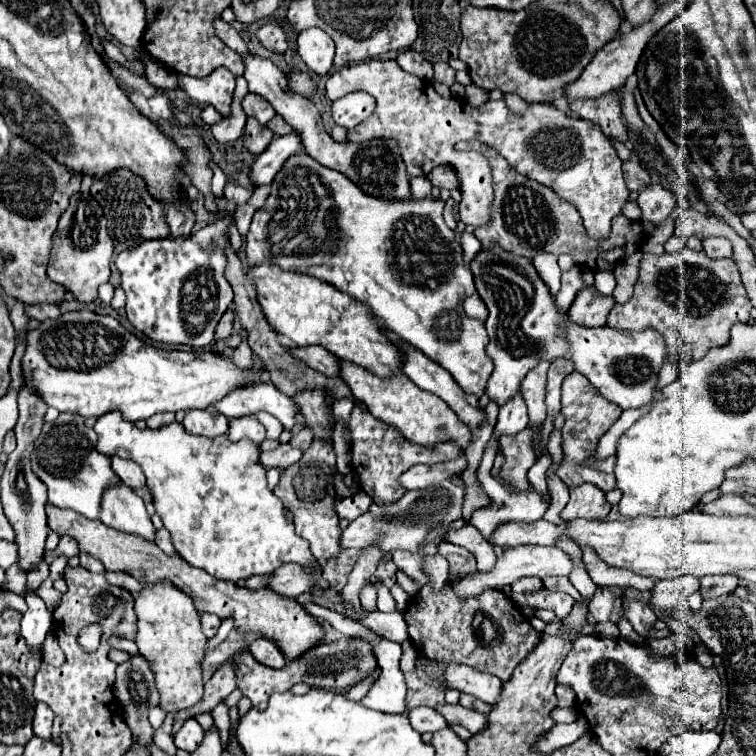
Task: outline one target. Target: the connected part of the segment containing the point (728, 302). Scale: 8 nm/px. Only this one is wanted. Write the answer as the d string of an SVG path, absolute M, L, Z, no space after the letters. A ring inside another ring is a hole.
M684 247L680 253L642 255L634 295L624 305L614 305L606 325L622 331L658 329L666 343L666 359L674 365L698 361L712 347L730 341L734 323L748 323L752 303L732 259L708 259L704 251Z

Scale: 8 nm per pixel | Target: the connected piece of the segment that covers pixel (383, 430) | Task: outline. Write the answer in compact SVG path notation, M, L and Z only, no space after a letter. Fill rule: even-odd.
M354 405L346 427L350 431L350 441L352 441L350 457L358 485L380 505L390 505L392 501L398 501L406 493L406 489L398 483L398 477L400 473L408 471L412 465L442 463L448 459L456 459L460 455L460 451L456 449L456 445L452 445L452 441L444 441L444 445L436 445L436 449L424 449L416 443L410 443L408 439L402 437L402 433L396 427L374 419L368 411L362 409L362 405Z

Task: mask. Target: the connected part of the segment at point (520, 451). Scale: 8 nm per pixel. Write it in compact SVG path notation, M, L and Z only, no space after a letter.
M524 429L514 437L500 439L504 463L500 467L500 477L512 487L512 491L522 493L530 489L526 479L528 469L534 465L534 449L532 449L532 429Z

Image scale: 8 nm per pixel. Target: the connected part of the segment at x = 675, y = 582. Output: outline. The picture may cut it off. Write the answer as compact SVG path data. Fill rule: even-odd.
M692 575L678 577L678 579L662 579L656 581L652 589L652 599L648 605L654 605L660 611L674 611L680 601L686 601L692 593L696 593L700 587L700 581Z

